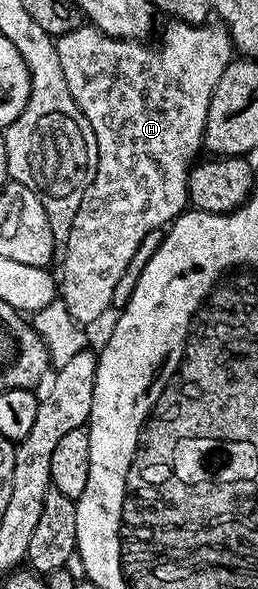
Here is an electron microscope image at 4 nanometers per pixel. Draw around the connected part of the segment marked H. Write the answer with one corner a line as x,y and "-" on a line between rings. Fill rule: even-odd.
177,19
168,23
172,24
165,26
161,44
119,40
91,26
76,28
56,40
70,94
86,122
90,122
98,142
96,173
82,198
82,206
78,206
78,214
74,214
70,238
62,248
64,273
58,276
59,299
81,326
89,326
112,308
114,286
118,286
122,270
130,266
130,258
134,258
142,238
150,230
171,225
189,207
188,174
197,159
196,151
199,153
202,148
210,98
218,78
234,59
231,35
219,23
185,24

